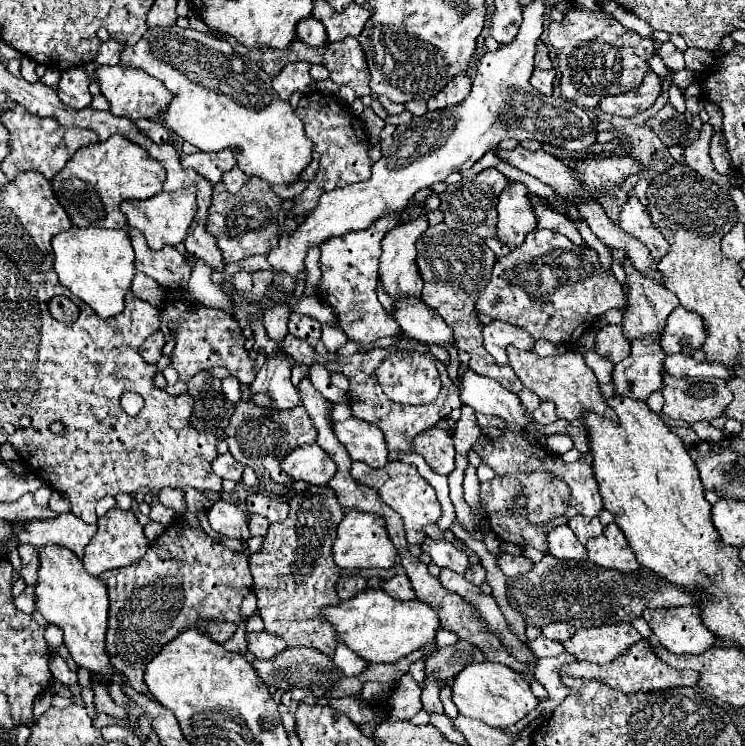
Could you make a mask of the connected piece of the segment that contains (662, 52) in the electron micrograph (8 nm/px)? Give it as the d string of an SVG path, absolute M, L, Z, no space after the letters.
M665 42L659 50L657 50L657 54L663 58L663 62L667 64L667 68L669 70L673 70L673 72L677 72L677 70L681 70L681 68L685 68L685 60L683 60L683 52L679 52L671 42Z

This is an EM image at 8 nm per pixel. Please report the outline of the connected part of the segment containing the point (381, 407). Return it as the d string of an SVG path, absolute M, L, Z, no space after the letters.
M403 333L401 342L398 344L413 344L413 349L427 355L433 362L435 362L437 370L440 375L441 380L441 390L437 400L431 402L427 408L405 408L403 404L395 404L395 402L389 402L389 398L383 394L381 386L377 386L377 366L379 362L383 362L389 355L393 354L397 349L392 346L388 348L373 348L371 352L361 352L361 354L353 354L349 358L345 356L339 356L339 354L329 354L329 356L319 356L307 342L287 334L285 340L283 340L283 348L297 360L301 360L303 364L309 364L313 360L321 360L325 362L327 370L329 372L343 372L347 378L349 378L349 406L353 410L353 416L355 418L361 418L361 420L367 420L375 426L379 426L385 434L385 442L387 442L387 448L389 448L389 462L395 462L399 460L399 454L407 454L407 452L413 452L413 438L425 430L425 428L431 428L435 426L441 418L449 416L451 410L455 408L461 408L461 400L459 400L459 390L453 381L449 378L446 371L446 365L437 361L435 356L433 356L426 349L424 345L419 343L417 340L408 337Z

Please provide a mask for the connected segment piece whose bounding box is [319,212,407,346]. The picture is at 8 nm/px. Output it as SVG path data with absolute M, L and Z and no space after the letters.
M399 212L397 216L385 216L377 220L377 224L371 224L365 232L353 232L353 234L349 232L345 236L331 238L325 240L325 244L321 244L319 294L329 306L335 308L343 332L351 336L359 346L369 346L377 338L393 336L399 332L397 324L393 322L393 316L377 300L375 286L379 276L381 240L397 222L403 220L407 220L405 212Z

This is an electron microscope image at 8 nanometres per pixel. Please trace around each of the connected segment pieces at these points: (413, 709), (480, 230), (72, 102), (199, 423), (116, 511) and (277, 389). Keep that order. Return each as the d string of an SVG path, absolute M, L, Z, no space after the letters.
M405 672L401 676L401 680L397 682L397 686L393 688L391 696L389 696L389 704L391 704L391 716L393 718L413 718L421 704L421 688L419 684L413 680L413 676L409 672Z
M487 168L487 170L479 172L477 176L463 178L461 182L457 182L453 186L447 186L447 190L439 194L439 198L441 198L441 212L445 216L445 224L449 224L449 228L465 230L465 232L477 234L481 238L495 236L497 196L507 186L511 186L511 180L505 174L501 174L497 168Z
M83 66L69 68L61 74L61 82L57 88L59 100L75 110L89 106L91 92L89 92L89 74Z
M203 370L187 382L187 394L193 398L189 424L199 432L217 434L233 416L235 404L217 390L221 390L221 378L213 378L211 370Z
M115 506L103 518L99 518L97 524L99 524L99 530L87 544L85 556L83 556L83 564L93 576L99 576L105 570L125 568L125 566L139 562L151 546L151 540L145 536L143 526L139 524L139 520L135 518L135 514L131 510L125 512L119 506Z
M281 356L267 358L261 372L249 384L251 402L259 408L293 410L301 404L299 390L291 384L291 364L285 364Z

